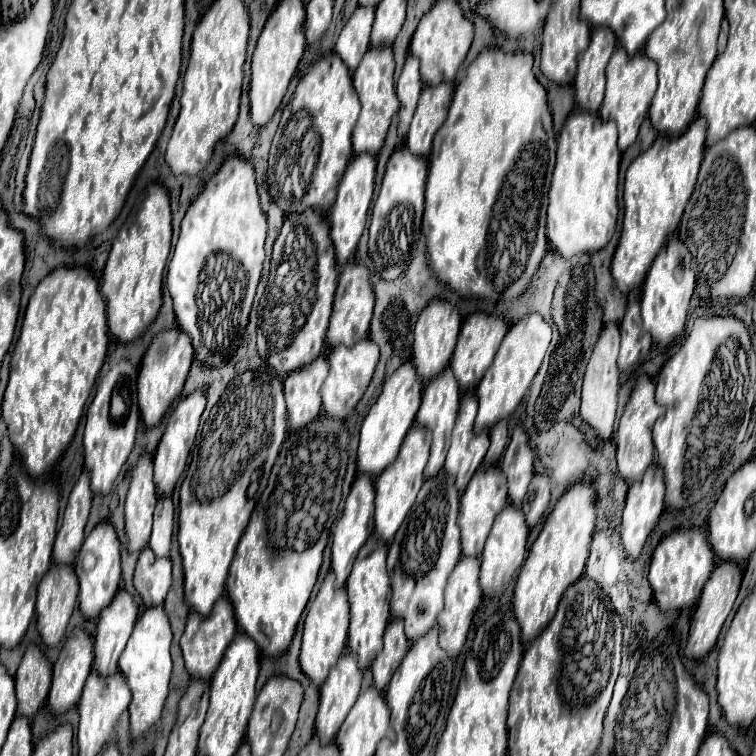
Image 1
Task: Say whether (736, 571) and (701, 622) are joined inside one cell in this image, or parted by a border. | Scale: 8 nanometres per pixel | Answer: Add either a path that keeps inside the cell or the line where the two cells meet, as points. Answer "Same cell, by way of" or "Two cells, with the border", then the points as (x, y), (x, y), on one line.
Same cell, by way of (719, 587)

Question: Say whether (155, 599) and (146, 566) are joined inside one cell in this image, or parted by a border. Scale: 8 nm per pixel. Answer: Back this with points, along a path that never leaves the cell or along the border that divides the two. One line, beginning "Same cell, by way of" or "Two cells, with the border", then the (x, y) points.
Same cell, by way of (155, 590)

